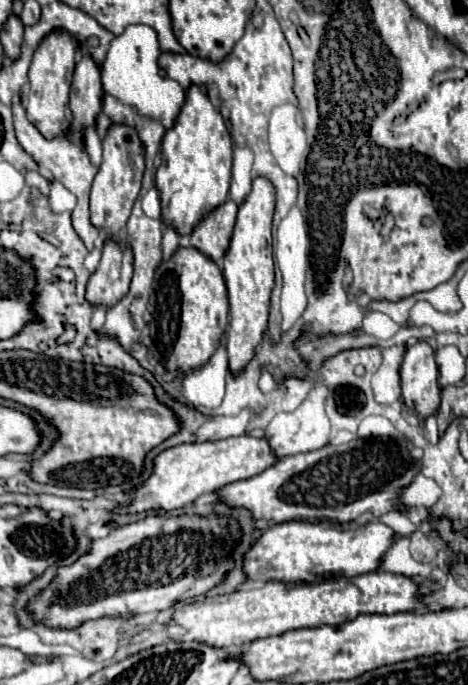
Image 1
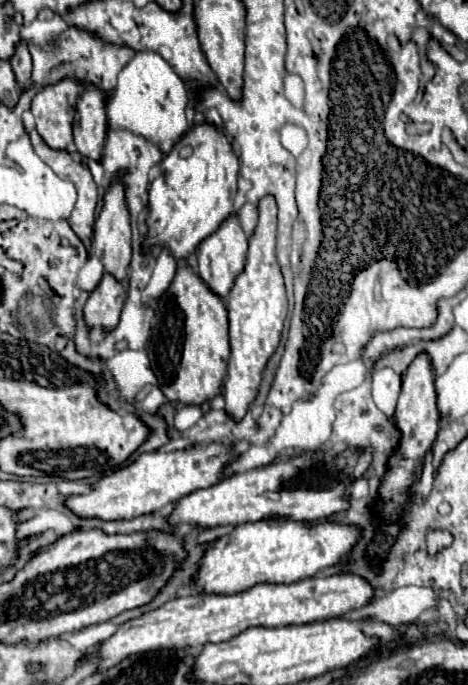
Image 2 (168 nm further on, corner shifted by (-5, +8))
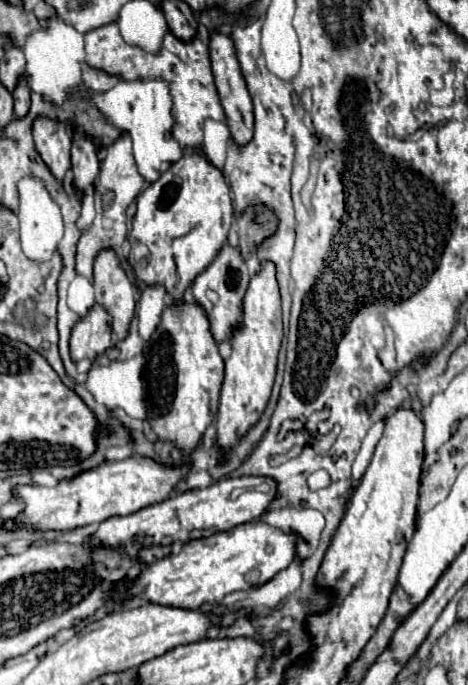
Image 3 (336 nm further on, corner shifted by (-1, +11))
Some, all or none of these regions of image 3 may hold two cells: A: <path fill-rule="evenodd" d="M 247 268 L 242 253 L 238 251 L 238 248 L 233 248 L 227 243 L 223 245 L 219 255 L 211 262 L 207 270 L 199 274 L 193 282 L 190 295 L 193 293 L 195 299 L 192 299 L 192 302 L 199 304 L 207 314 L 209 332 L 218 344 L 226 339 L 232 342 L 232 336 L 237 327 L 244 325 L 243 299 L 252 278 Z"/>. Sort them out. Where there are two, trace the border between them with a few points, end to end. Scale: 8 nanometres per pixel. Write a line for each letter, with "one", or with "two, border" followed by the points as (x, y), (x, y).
A: one

